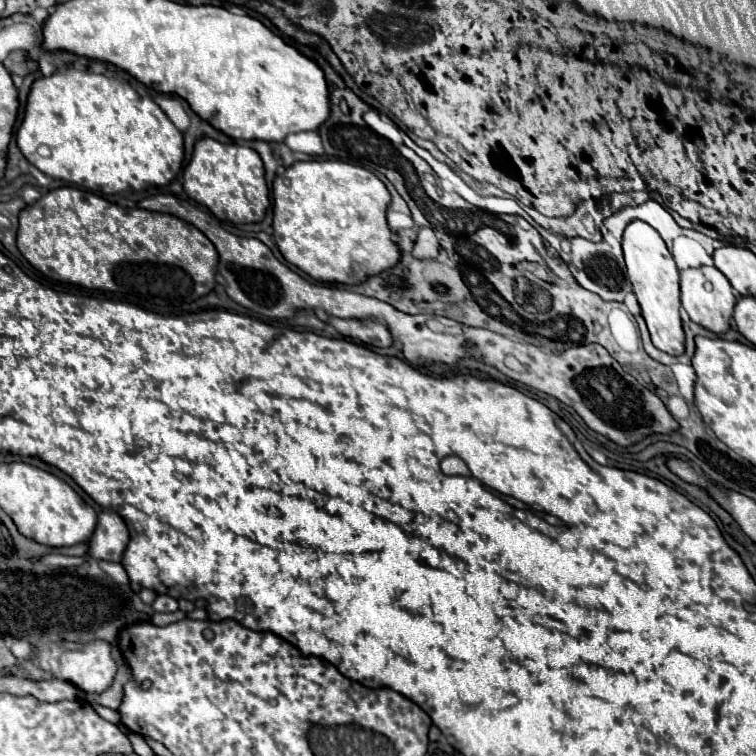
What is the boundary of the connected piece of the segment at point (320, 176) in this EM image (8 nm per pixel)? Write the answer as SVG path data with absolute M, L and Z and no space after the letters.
M297 161L283 177L273 181L273 237L281 255L303 273L327 285L357 285L401 261L401 249L393 241L385 211L391 195L371 171L345 161Z

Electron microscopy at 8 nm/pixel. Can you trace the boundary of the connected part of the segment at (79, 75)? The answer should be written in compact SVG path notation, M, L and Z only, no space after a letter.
M67 69L65 73L55 73L33 83L25 119L17 131L17 145L25 159L45 175L103 195L115 195L129 189L141 191L147 185L165 187L177 177L185 159L183 133L151 97L137 95L135 89L117 79L77 69Z

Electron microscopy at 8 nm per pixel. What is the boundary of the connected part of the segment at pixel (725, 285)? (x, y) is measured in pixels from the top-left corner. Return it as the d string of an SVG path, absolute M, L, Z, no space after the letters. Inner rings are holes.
M699 267L699 269L681 271L681 303L685 311L689 313L691 321L695 321L697 325L705 327L711 333L725 333L729 329L729 321L733 317L737 297L733 293L731 283L719 269ZM707 283L711 283L711 291L705 287Z

